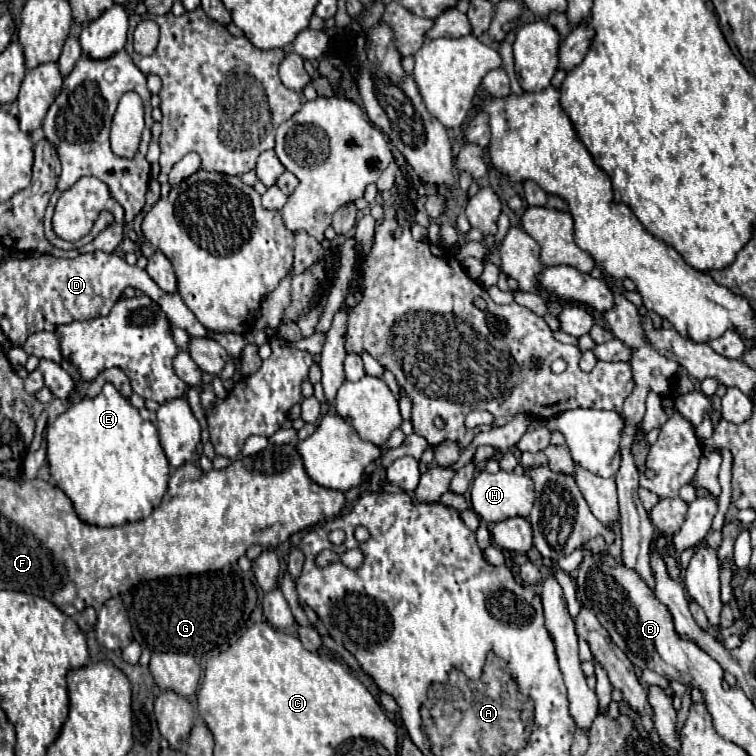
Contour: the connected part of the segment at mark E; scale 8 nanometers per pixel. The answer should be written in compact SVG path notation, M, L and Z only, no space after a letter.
M106 384L104 390L94 396L94 398L82 398L80 402L72 404L64 414L60 414L54 422L50 422L46 426L46 458L48 458L48 464L50 464L50 474L56 482L56 486L60 490L64 490L64 494L72 500L74 504L74 510L78 514L80 520L88 522L88 524L94 524L94 526L122 526L122 524L128 524L128 522L138 522L142 518L146 518L160 502L162 502L162 496L166 494L166 486L168 486L168 474L170 474L170 464L166 460L166 454L160 446L160 440L158 440L158 430L152 422L146 422L140 418L138 410L112 386L112 384Z

